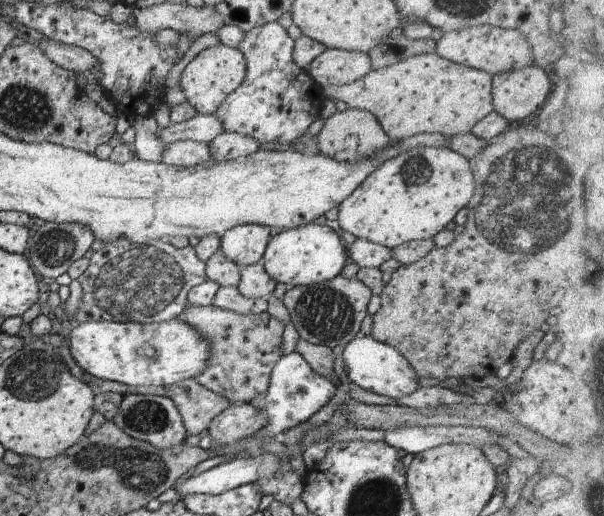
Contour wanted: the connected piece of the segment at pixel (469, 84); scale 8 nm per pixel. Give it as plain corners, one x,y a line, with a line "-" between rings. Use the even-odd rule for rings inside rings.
436,53
415,55
394,65
372,69
364,78
355,80
344,86
323,86
326,98
332,101
343,100
347,106
372,113
378,120
382,130
388,134
391,142
402,138
410,138
422,132
432,132
454,136
470,133
472,127
493,111
491,101
492,76
480,69
474,69
460,63
445,59

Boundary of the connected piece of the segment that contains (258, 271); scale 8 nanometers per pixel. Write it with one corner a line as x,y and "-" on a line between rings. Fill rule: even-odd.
262,261
243,267
238,284
238,290
244,298
268,299
277,282
266,272

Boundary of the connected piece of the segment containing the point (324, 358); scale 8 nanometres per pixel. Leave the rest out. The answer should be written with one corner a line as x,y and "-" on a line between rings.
301,338
296,343
294,351
304,357
316,374
321,374
333,383
340,384
340,377
334,370
334,360
337,357
329,346
315,345

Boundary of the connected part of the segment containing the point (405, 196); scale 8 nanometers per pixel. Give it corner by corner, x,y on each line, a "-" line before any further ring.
416,147
382,162
342,201
338,212
340,232
349,232
356,239
391,249
410,241
432,239
454,220
462,208
469,206
475,188
476,180
467,158
448,147

